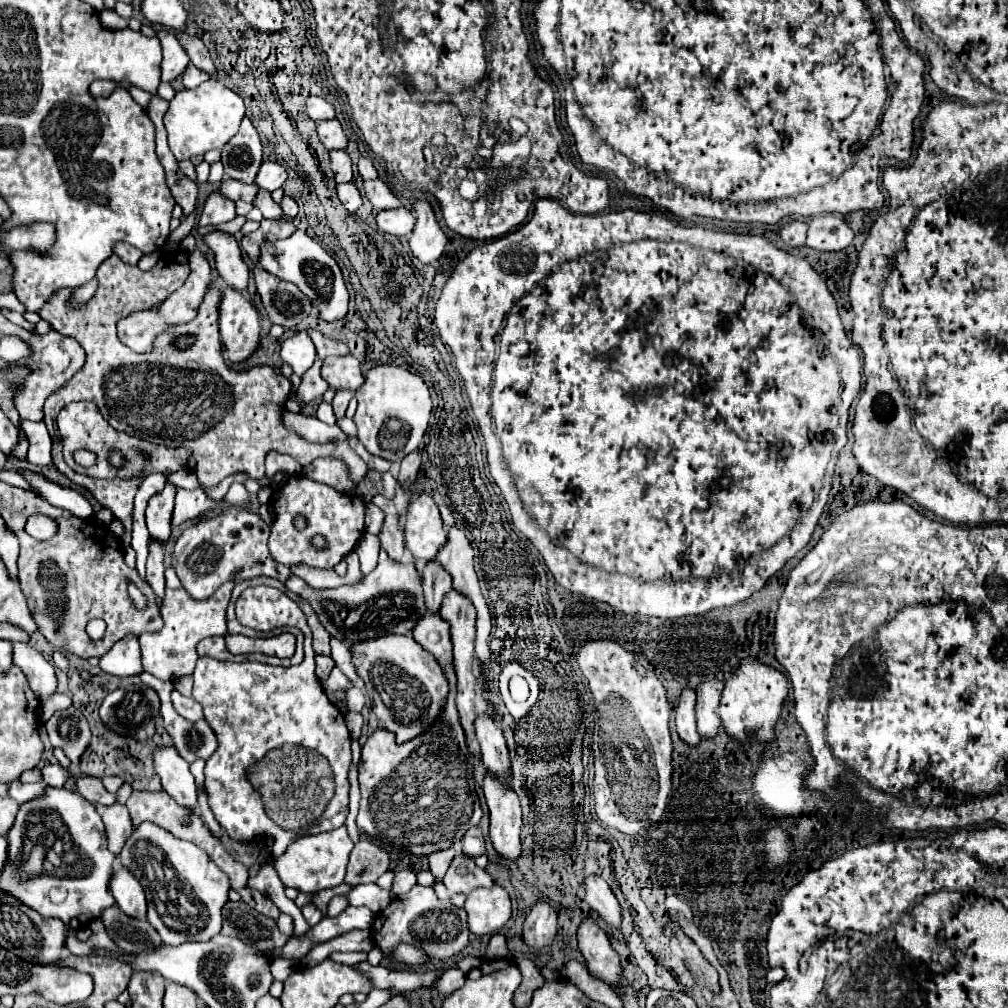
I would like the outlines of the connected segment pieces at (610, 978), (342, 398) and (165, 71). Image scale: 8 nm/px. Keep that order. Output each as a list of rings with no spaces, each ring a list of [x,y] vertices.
[[[592,918],[582,920],[578,928],[578,948],[592,976],[602,978],[612,986],[618,986],[620,958],[610,946],[606,932]]]
[[[340,390],[334,400],[332,400],[332,406],[334,406],[334,414],[336,414],[336,420],[342,420],[346,416],[346,408],[348,408],[348,402],[352,400],[352,392],[350,390]]]
[[[160,30],[156,34],[162,42],[162,52],[164,52],[164,58],[162,58],[162,82],[174,82],[176,76],[180,76],[186,66],[188,66],[188,54],[184,52],[182,44],[178,42],[178,38],[166,30]]]

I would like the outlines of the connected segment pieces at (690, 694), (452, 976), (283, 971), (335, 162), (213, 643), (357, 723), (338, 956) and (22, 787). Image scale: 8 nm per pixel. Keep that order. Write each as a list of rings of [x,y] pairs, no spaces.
[[[684,688],[680,692],[680,698],[674,706],[676,712],[676,726],[678,726],[678,734],[680,738],[688,744],[688,746],[696,746],[696,742],[700,742],[700,734],[696,730],[696,714],[694,714],[694,690],[692,688]]]
[[[446,968],[434,982],[434,990],[438,990],[440,994],[452,994],[454,990],[458,990],[464,984],[466,976],[462,970],[458,968]]]
[[[274,960],[272,962],[274,980],[286,980],[292,970],[294,970],[294,962],[292,960]]]
[[[332,150],[330,152],[330,168],[334,172],[336,182],[350,182],[352,180],[352,164],[346,150]]]
[[[212,636],[212,638],[204,638],[198,644],[198,656],[210,656],[216,660],[232,660],[232,662],[246,662],[246,660],[256,660],[256,654],[230,654],[226,650],[226,642],[224,636]]]
[[[350,712],[345,715],[346,726],[352,739],[358,740],[361,736],[361,729],[364,723],[363,716],[358,712]]]
[[[334,952],[330,958],[340,962],[340,964],[350,964],[352,966],[356,962],[364,962],[366,954],[364,952]]]
[[[12,782],[10,784],[10,796],[18,802],[30,802],[30,798],[40,798],[40,794],[44,794],[44,784],[22,784],[22,782]]]

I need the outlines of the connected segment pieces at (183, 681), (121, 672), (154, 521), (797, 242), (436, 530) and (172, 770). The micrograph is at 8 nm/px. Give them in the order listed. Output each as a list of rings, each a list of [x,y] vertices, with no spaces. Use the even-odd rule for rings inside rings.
[[[187,675],[179,680],[173,682],[174,688],[179,692],[184,694],[184,696],[192,696],[193,690],[193,677],[192,675]]]
[[[126,636],[118,644],[114,644],[102,658],[100,658],[100,668],[106,674],[118,676],[118,678],[134,678],[144,672],[142,662],[140,662],[140,648],[138,648],[138,638],[136,636]]]
[[[166,482],[164,490],[154,494],[146,508],[146,524],[148,524],[150,536],[162,542],[166,542],[170,536],[170,518],[172,518],[176,490],[178,488],[172,482]]]
[[[792,220],[788,224],[784,224],[780,228],[780,238],[792,246],[802,246],[804,240],[806,240],[806,230],[808,230],[808,224],[806,222],[800,222],[800,220]]]
[[[426,492],[412,498],[406,514],[404,536],[406,548],[412,552],[412,556],[424,562],[436,560],[436,554],[448,540],[438,506]]]
[[[160,746],[154,752],[154,770],[162,780],[164,790],[176,800],[176,804],[196,810],[198,808],[198,792],[194,784],[194,776],[190,774],[188,762],[178,756],[174,746]]]

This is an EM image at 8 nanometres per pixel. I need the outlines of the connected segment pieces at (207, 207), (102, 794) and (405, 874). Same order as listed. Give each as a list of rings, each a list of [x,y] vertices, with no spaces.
[[[214,190],[206,204],[204,204],[204,210],[200,214],[200,220],[202,224],[206,226],[216,226],[216,224],[224,224],[224,222],[230,222],[236,218],[236,210],[234,210],[234,202],[228,202],[226,198],[222,198],[218,194],[218,190]]]
[[[94,776],[78,778],[76,788],[78,788],[78,792],[80,792],[88,802],[100,802],[100,804],[106,804],[106,806],[110,806],[110,804],[116,802],[116,796],[110,794],[110,792],[104,788],[104,784],[102,784],[100,778],[94,778]]]
[[[402,870],[402,872],[398,872],[396,878],[394,878],[392,892],[394,892],[394,896],[402,896],[402,894],[406,894],[414,884],[416,884],[416,874],[414,874],[412,870]]]

